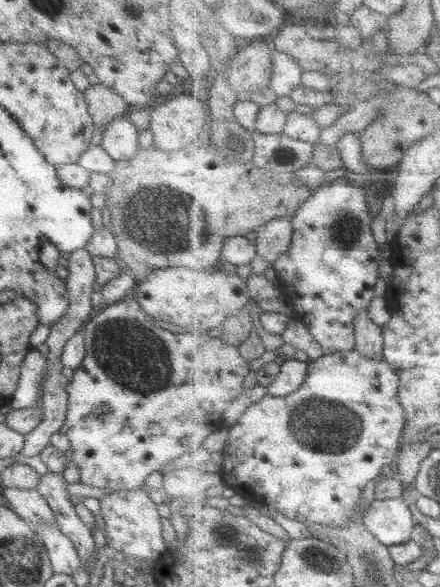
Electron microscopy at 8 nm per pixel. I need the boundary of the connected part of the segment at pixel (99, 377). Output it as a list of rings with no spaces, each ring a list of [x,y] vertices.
[[[135,297],[130,299],[122,299],[106,309],[102,309],[100,313],[96,313],[92,319],[88,319],[83,323],[82,331],[84,338],[84,345],[86,346],[85,358],[82,364],[76,370],[72,379],[65,380],[64,389],[69,395],[69,404],[67,407],[67,416],[65,417],[64,425],[59,429],[68,437],[71,443],[73,454],[71,459],[78,465],[81,482],[90,487],[96,487],[103,492],[105,489],[119,489],[119,490],[136,490],[137,486],[144,485],[145,477],[149,473],[154,473],[160,470],[164,465],[168,465],[169,461],[174,461],[180,457],[182,453],[192,454],[207,454],[206,439],[218,431],[226,427],[226,413],[228,408],[234,403],[235,399],[240,397],[240,394],[245,390],[244,383],[246,377],[250,373],[251,359],[248,359],[242,352],[239,346],[230,345],[220,333],[200,333],[194,335],[190,330],[174,330],[158,322],[154,322],[146,317],[144,309],[136,303]]]

